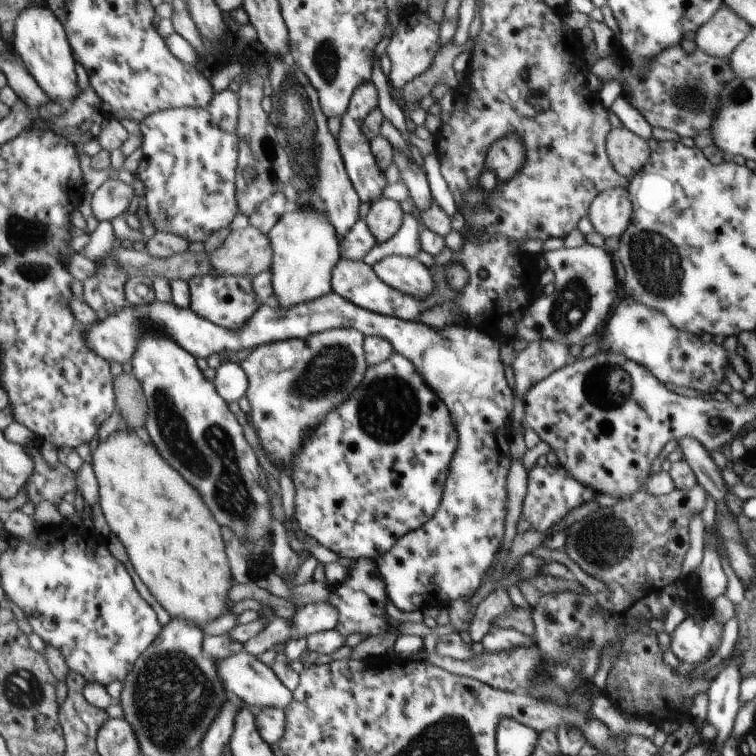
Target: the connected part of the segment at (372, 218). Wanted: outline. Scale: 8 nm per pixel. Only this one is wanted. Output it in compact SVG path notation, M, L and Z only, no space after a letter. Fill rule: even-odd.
M381 196L369 205L369 210L364 217L366 225L378 243L391 238L401 224L401 210L397 201L387 200Z

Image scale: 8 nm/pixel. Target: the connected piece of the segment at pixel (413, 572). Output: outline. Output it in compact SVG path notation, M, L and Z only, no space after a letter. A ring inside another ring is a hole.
M331 290L331 292L324 294L322 297L316 298L314 301L301 303L301 304L298 304L295 306L290 306L289 308L281 307L281 306L271 307L268 305L263 305L262 308L259 309L258 312L255 313L254 316L249 321L247 321L247 324L241 330L238 330L237 332L223 328L222 326L219 326L217 323L211 322L210 319L203 318L202 315L198 315L193 309L179 308L174 303L174 301L171 301L170 303L164 303L164 302L157 300L155 302L152 302L151 304L139 305L139 306L133 306L133 305L129 304L125 308L123 308L121 311L115 312L115 314L109 314L109 316L107 316L107 318L105 318L105 320L100 320L100 322L97 323L96 325L87 325L86 330L85 330L86 339L87 339L88 345L97 354L100 354L100 357L103 357L103 358L106 358L109 360L114 360L115 362L119 362L120 364L127 364L127 362L132 362L133 357L135 356L135 351L136 351L137 345L138 345L138 338L144 333L144 328L147 325L163 325L164 329L177 342L179 342L179 344L181 346L183 346L184 349L187 349L191 354L194 354L195 358L204 358L204 359L209 358L209 356L211 356L211 354L217 354L217 352L221 352L221 350L228 350L228 351L234 350L236 353L240 352L240 350L251 351L252 349L256 349L258 346L261 346L261 345L264 345L267 343L274 343L274 342L284 341L287 339L309 338L312 334L320 333L320 332L323 332L324 330L336 329L337 327L342 328L342 329L355 329L355 330L361 331L364 335L367 335L368 337L378 336L379 338L384 338L387 342L389 342L389 344L392 346L392 349L394 350L394 352L397 354L403 355L403 358L406 358L407 360L409 360L409 362L411 362L411 364L413 365L413 368L417 371L417 374L423 379L423 382L434 392L434 395L439 400L442 400L445 403L447 410L448 410L448 413L449 413L449 418L451 419L451 422L454 424L457 442L455 445L455 450L453 451L453 454L451 455L451 462L449 462L449 470L447 470L447 474L446 474L446 477L444 480L444 485L443 485L443 496L442 496L441 504L439 504L439 506L437 508L437 512L435 512L434 516L431 517L431 520L425 522L425 524L423 526L420 526L417 530L414 530L413 532L410 531L409 533L405 534L405 536L398 538L397 544L395 544L393 546L393 548L391 548L389 550L389 552L383 553L381 556L376 558L375 564L377 564L378 574L384 580L385 590L387 593L388 601L391 602L391 604L393 604L395 606L395 608L398 608L399 610L401 610L401 612L411 612L411 614L415 614L415 610L419 610L419 611L427 610L427 606L431 607L433 605L437 605L437 606L445 607L445 604L449 604L449 602L455 602L455 600L459 600L459 602L463 602L464 600L471 598L473 596L473 594L475 594L475 591L481 586L482 581L484 580L484 577L486 576L486 572L490 568L492 561L496 558L496 555L498 554L498 550L500 549L500 544L501 544L502 536L503 536L503 518L505 518L505 515L506 515L506 476L507 476L507 473L509 470L509 458L511 458L511 456L509 456L509 450L507 450L507 444L509 444L509 436L511 436L511 428L509 428L509 416L507 416L507 414L509 414L509 412L511 412L511 404L513 404L513 396L509 396L509 388L507 388L507 382L505 382L505 378L503 378L503 366L501 366L501 362L499 362L499 352L497 352L497 344L495 344L495 342L493 342L493 340L491 340L491 338L489 338L489 336L487 336L487 332L479 331L479 330L472 330L472 329L468 329L467 327L453 326L453 325L449 325L448 327L445 327L445 328L442 328L441 330L439 330L439 329L436 329L435 327L427 326L426 324L423 324L421 321L417 321L417 322L404 321L403 319L398 319L395 317L388 317L387 315L372 313L370 310L355 306L354 303L352 303L351 301L348 301L347 299L344 299L341 295L335 294L333 292L333 290ZM501 432L503 432L503 438L505 438L505 442L507 442L507 444L505 444L505 446L503 446L503 464L501 464L501 454L499 454L499 444L497 444L497 438L499 438L499 434L501 434Z

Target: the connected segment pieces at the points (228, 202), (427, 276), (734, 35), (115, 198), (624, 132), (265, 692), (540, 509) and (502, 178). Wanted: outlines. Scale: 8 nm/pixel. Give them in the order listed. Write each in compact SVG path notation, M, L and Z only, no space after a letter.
M225 89L214 94L207 108L177 107L153 113L140 123L144 157L140 160L138 178L144 183L146 215L156 231L179 235L187 242L207 242L217 230L229 228L237 218L238 160L240 136L238 124L240 95Z
M382 257L374 264L373 269L387 286L394 287L403 294L422 299L434 289L434 279L430 271L413 257Z
M727 5L713 14L695 33L695 44L710 57L728 57L733 49L749 34L750 24Z
M107 179L93 194L91 207L99 222L111 222L129 211L135 190L119 179Z
M625 127L610 130L605 147L614 169L628 180L635 177L649 162L649 148L645 140Z
M243 651L226 659L218 659L217 663L220 679L226 689L257 711L267 707L285 710L291 704L293 691L287 688L272 667L265 666L254 654Z
M539 462L527 469L527 490L522 500L520 517L531 524L533 530L545 533L553 522L559 520L576 506L593 499L593 491L571 478L560 466L555 468Z
M507 133L493 142L483 169L493 171L496 184L511 181L526 162L526 146L517 133Z

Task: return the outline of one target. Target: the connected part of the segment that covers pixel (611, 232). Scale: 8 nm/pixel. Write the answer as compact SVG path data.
M626 187L603 190L588 210L594 232L602 237L620 237L632 220L632 204Z

